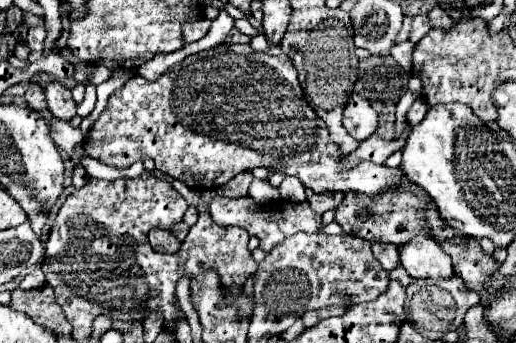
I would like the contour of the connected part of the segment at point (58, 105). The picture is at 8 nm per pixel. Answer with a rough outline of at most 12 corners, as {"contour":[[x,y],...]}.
{"contour":[[47,84],[47,108],[63,122],[77,112],[71,90]]}

